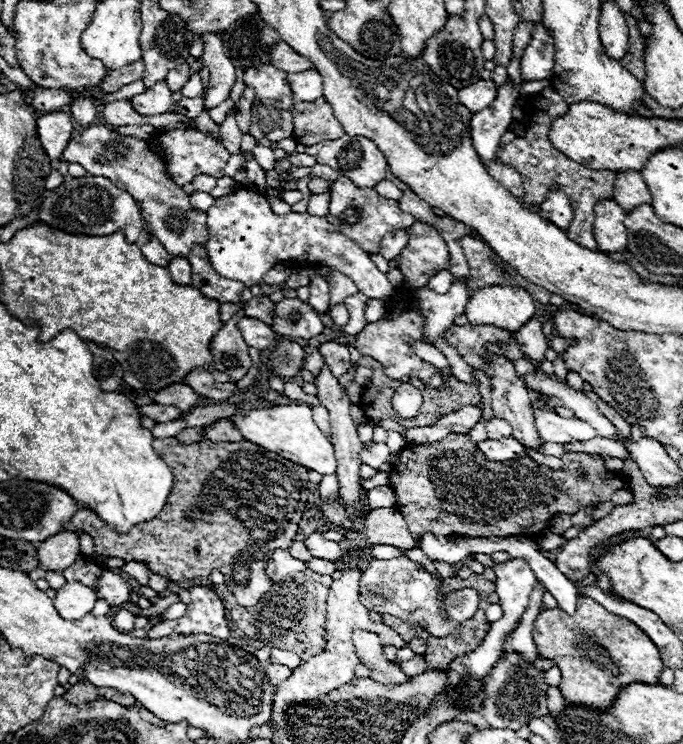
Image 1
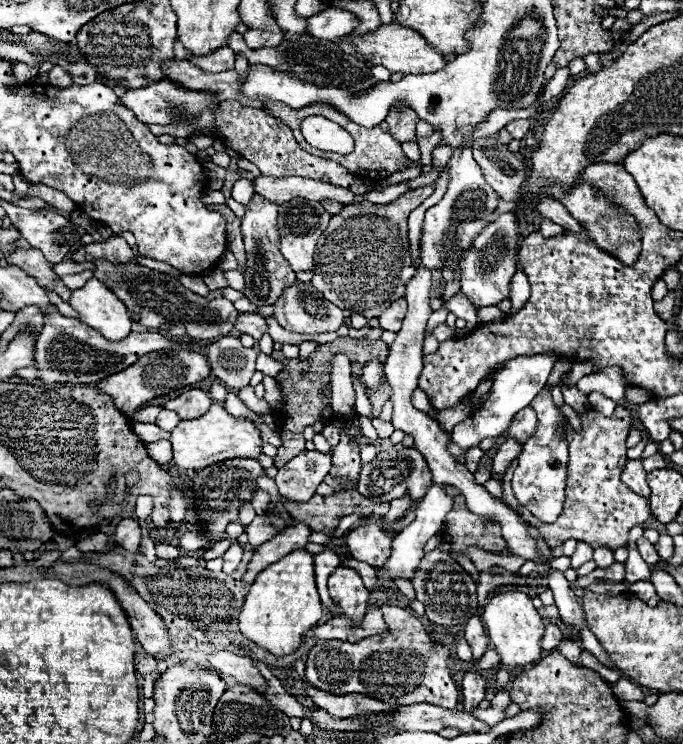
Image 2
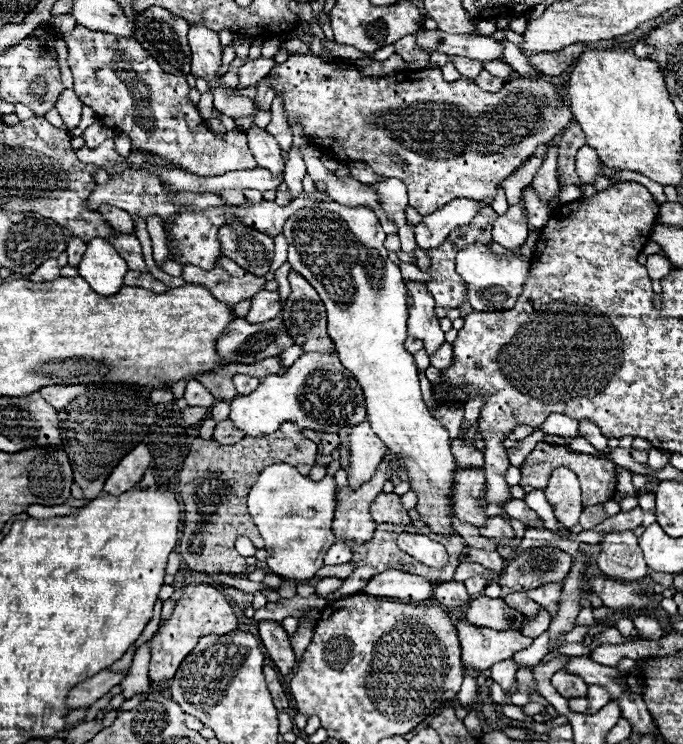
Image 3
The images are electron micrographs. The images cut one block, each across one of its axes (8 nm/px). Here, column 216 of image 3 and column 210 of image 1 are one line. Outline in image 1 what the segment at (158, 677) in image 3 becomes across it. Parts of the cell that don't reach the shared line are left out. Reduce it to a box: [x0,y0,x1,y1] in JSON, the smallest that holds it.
[148,586,230,640]

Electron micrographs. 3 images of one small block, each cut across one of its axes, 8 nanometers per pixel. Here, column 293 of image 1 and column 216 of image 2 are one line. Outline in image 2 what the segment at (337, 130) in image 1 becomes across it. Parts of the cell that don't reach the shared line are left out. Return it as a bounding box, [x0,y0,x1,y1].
[216,100,356,186]

